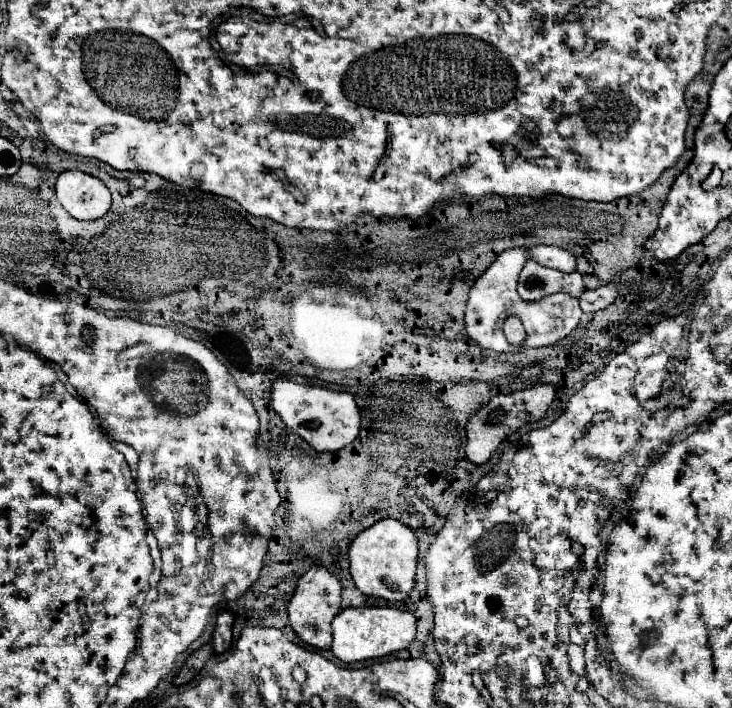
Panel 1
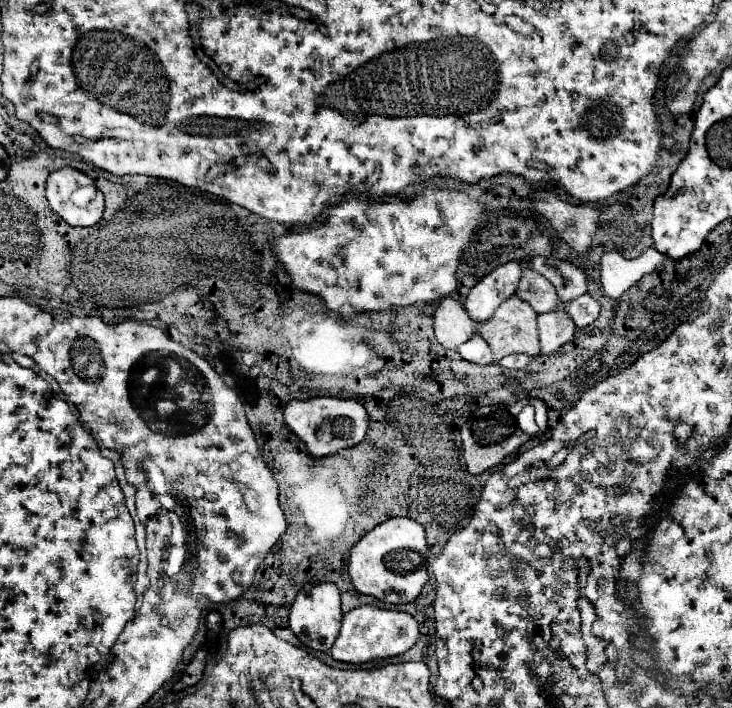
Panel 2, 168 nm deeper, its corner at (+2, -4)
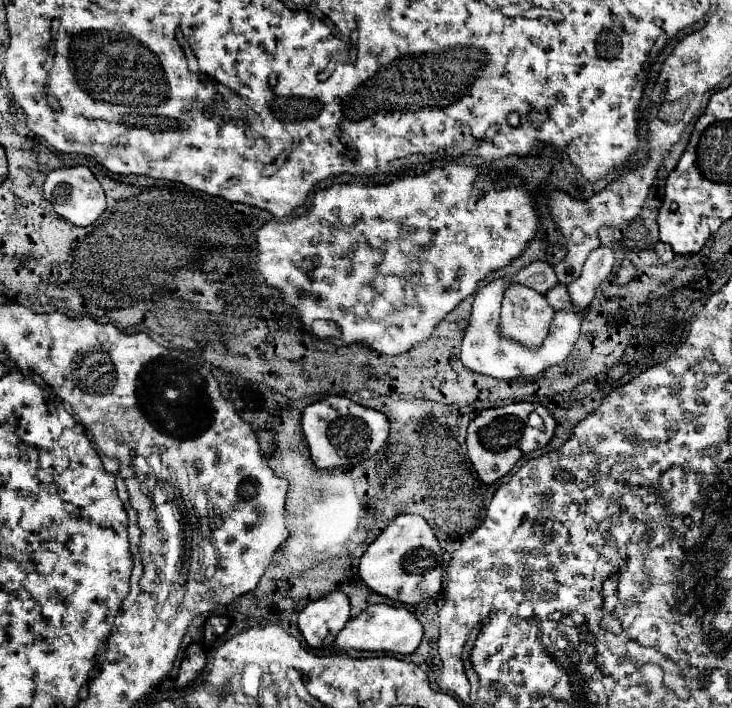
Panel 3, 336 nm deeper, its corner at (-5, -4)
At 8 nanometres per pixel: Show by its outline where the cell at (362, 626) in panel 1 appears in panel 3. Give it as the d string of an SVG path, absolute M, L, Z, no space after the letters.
M369 605L361 615L349 619L343 631L339 631L335 645L341 651L359 649L359 651L389 651L409 655L419 647L421 639L423 639L423 627L411 611L391 605Z

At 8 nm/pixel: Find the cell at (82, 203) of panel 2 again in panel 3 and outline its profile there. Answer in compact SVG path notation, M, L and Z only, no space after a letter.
M65 167L51 171L43 185L43 197L53 205L53 211L61 219L79 227L91 225L105 211L103 187L87 167Z

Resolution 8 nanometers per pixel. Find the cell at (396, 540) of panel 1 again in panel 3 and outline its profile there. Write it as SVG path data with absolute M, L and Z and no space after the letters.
M397 515L395 521L367 547L359 563L359 577L375 593L399 603L415 605L441 591L441 547L421 515Z

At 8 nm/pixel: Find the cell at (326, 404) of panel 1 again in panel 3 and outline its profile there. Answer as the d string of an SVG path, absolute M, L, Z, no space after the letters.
M335 395L307 405L301 417L301 425L317 469L339 469L371 459L387 445L389 437L389 419L383 413L361 407L347 397Z

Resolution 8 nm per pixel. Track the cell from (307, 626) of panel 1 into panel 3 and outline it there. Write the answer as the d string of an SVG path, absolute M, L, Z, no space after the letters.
M333 591L317 601L311 601L299 613L297 625L309 647L329 647L347 621L349 599L343 591Z

